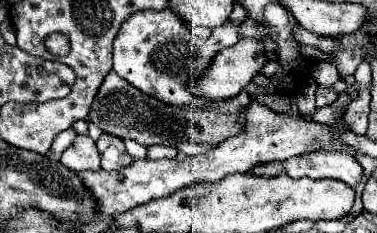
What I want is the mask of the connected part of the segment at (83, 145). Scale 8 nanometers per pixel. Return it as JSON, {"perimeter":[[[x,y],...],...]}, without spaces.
{"perimeter":[[[77,135],[73,145],[63,151],[61,163],[71,171],[99,171],[99,151],[89,135]]]}

